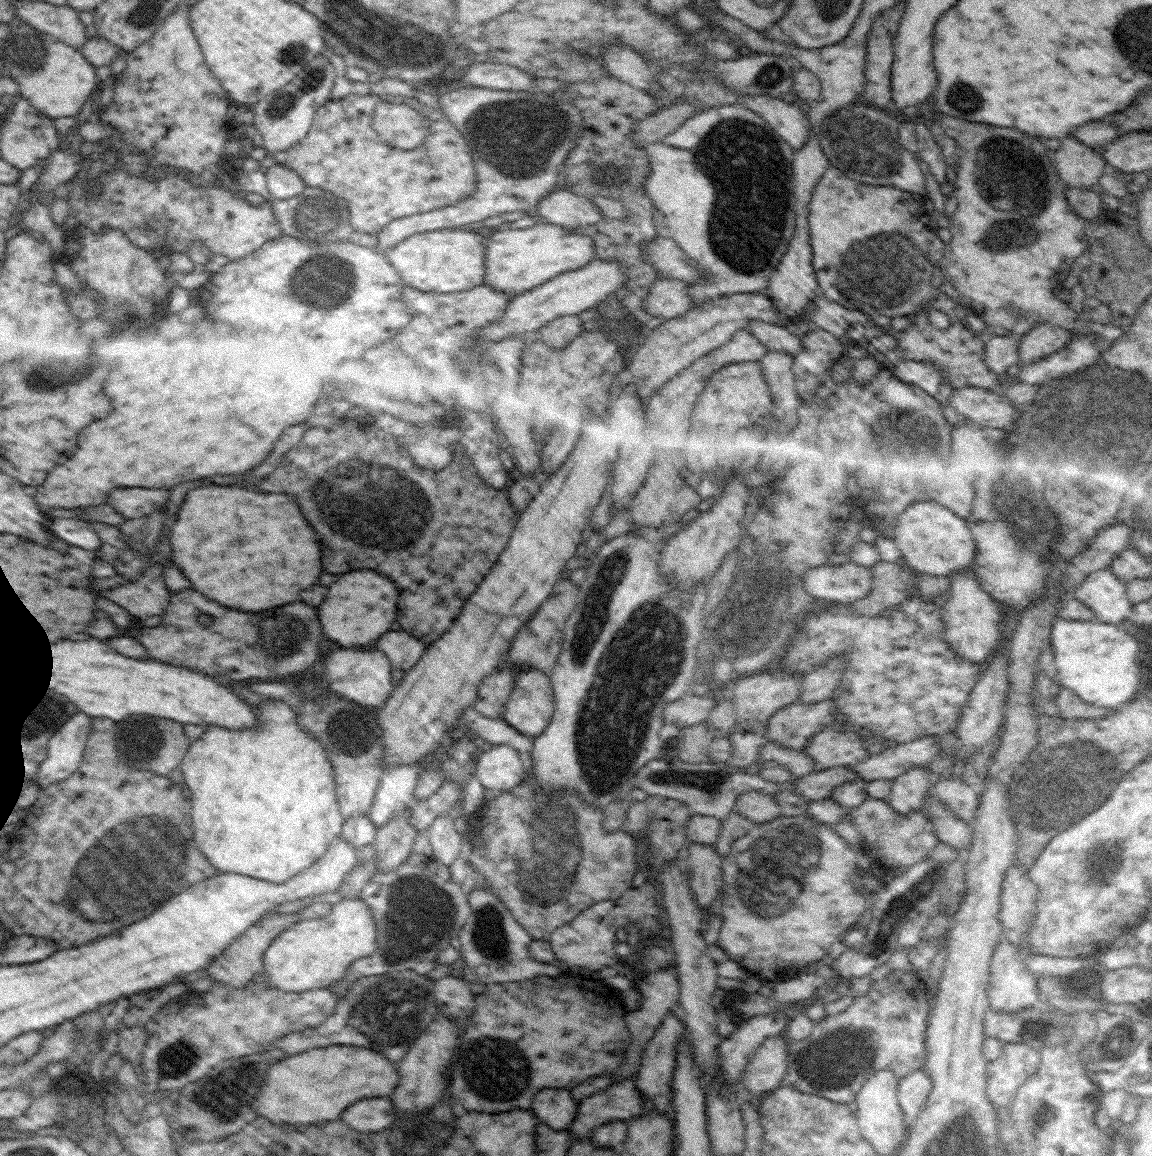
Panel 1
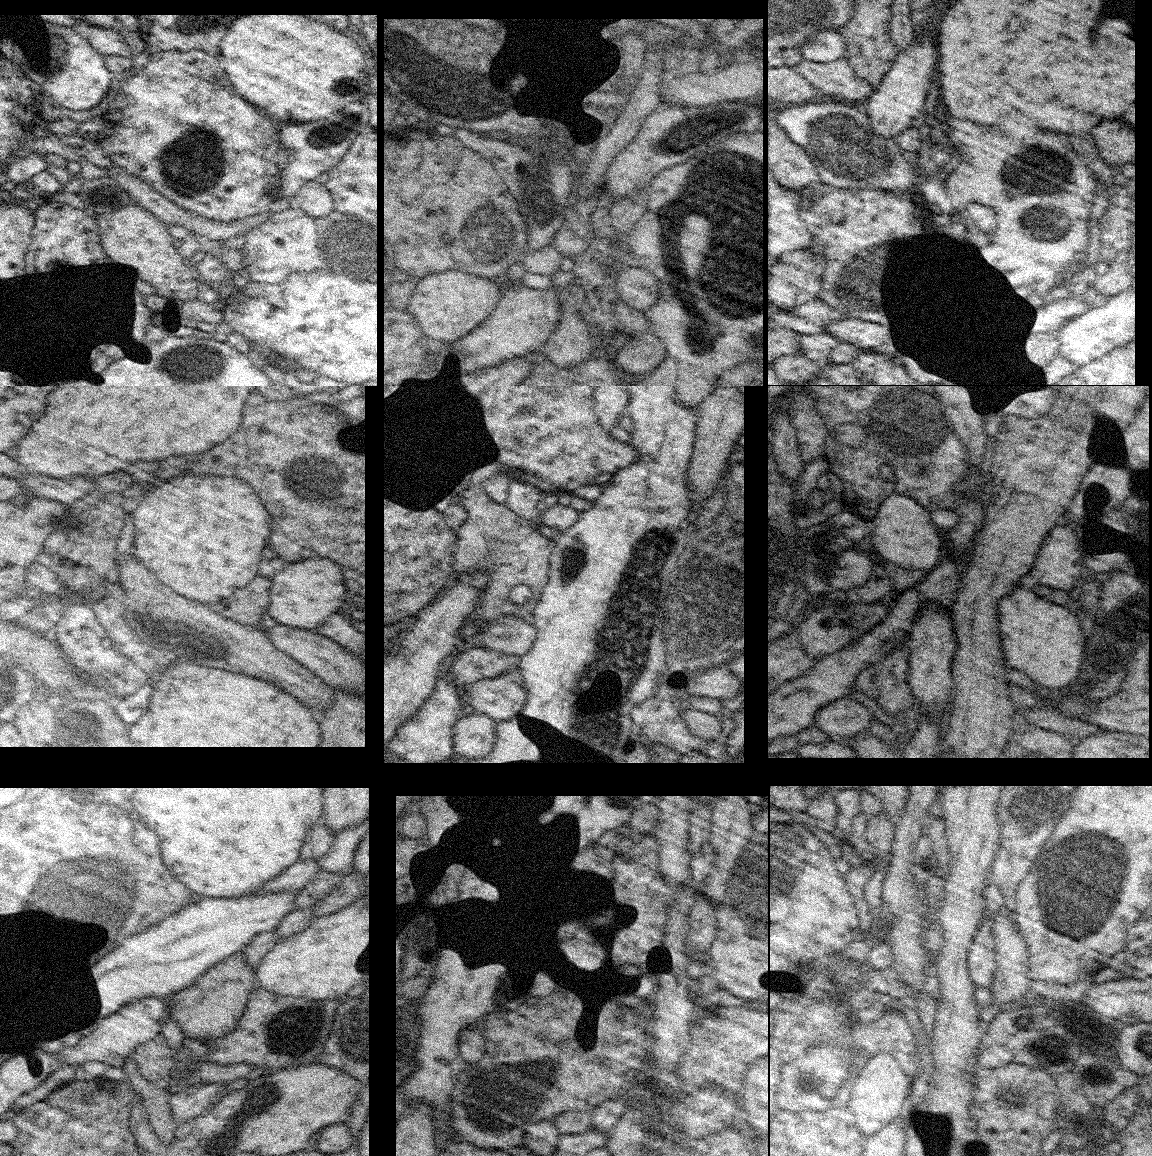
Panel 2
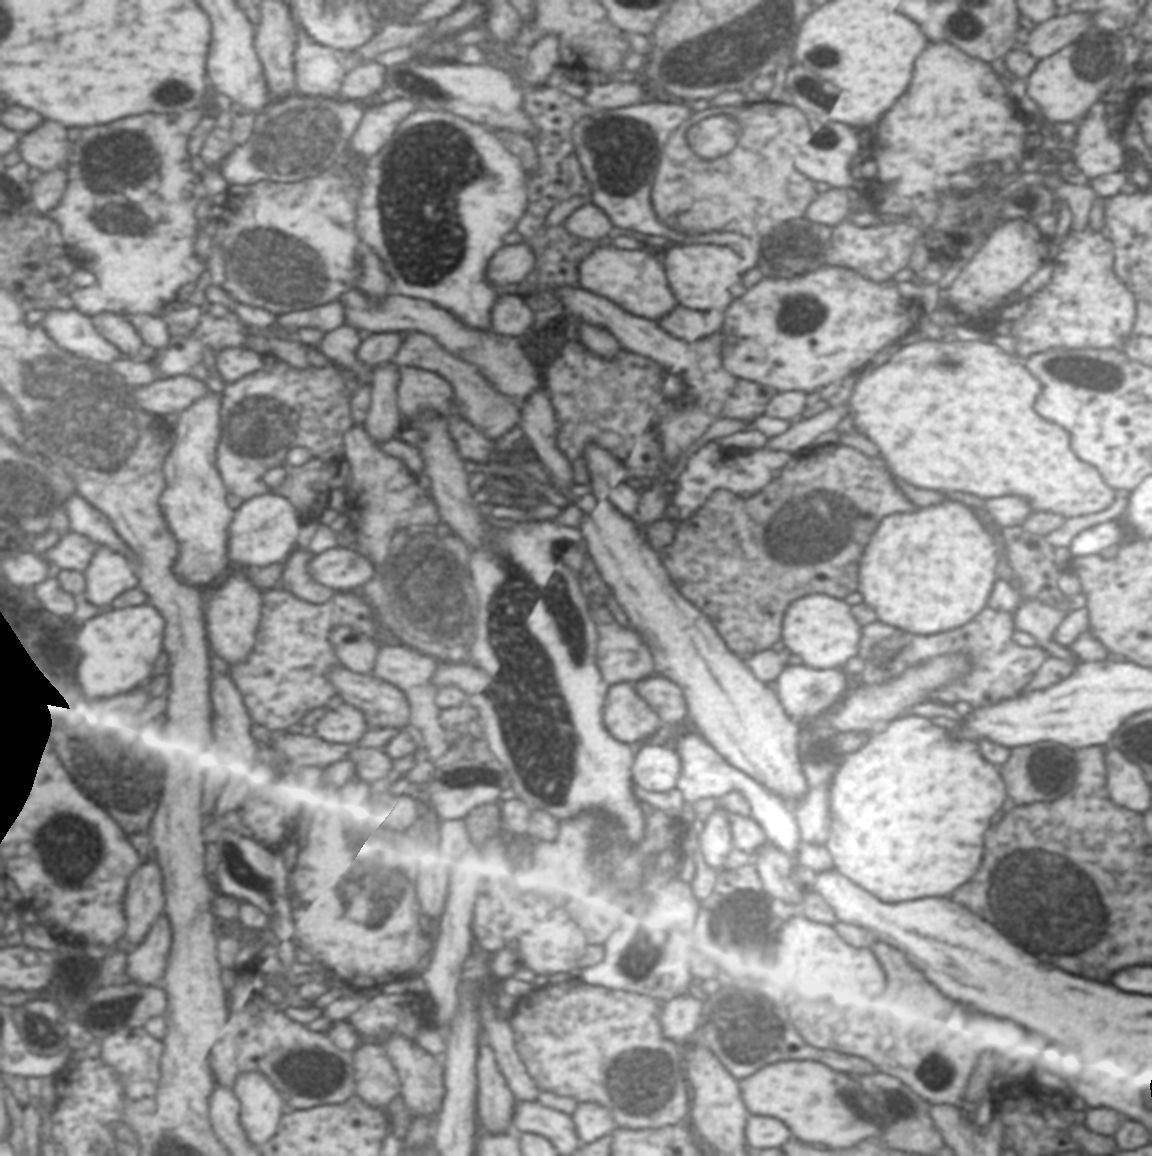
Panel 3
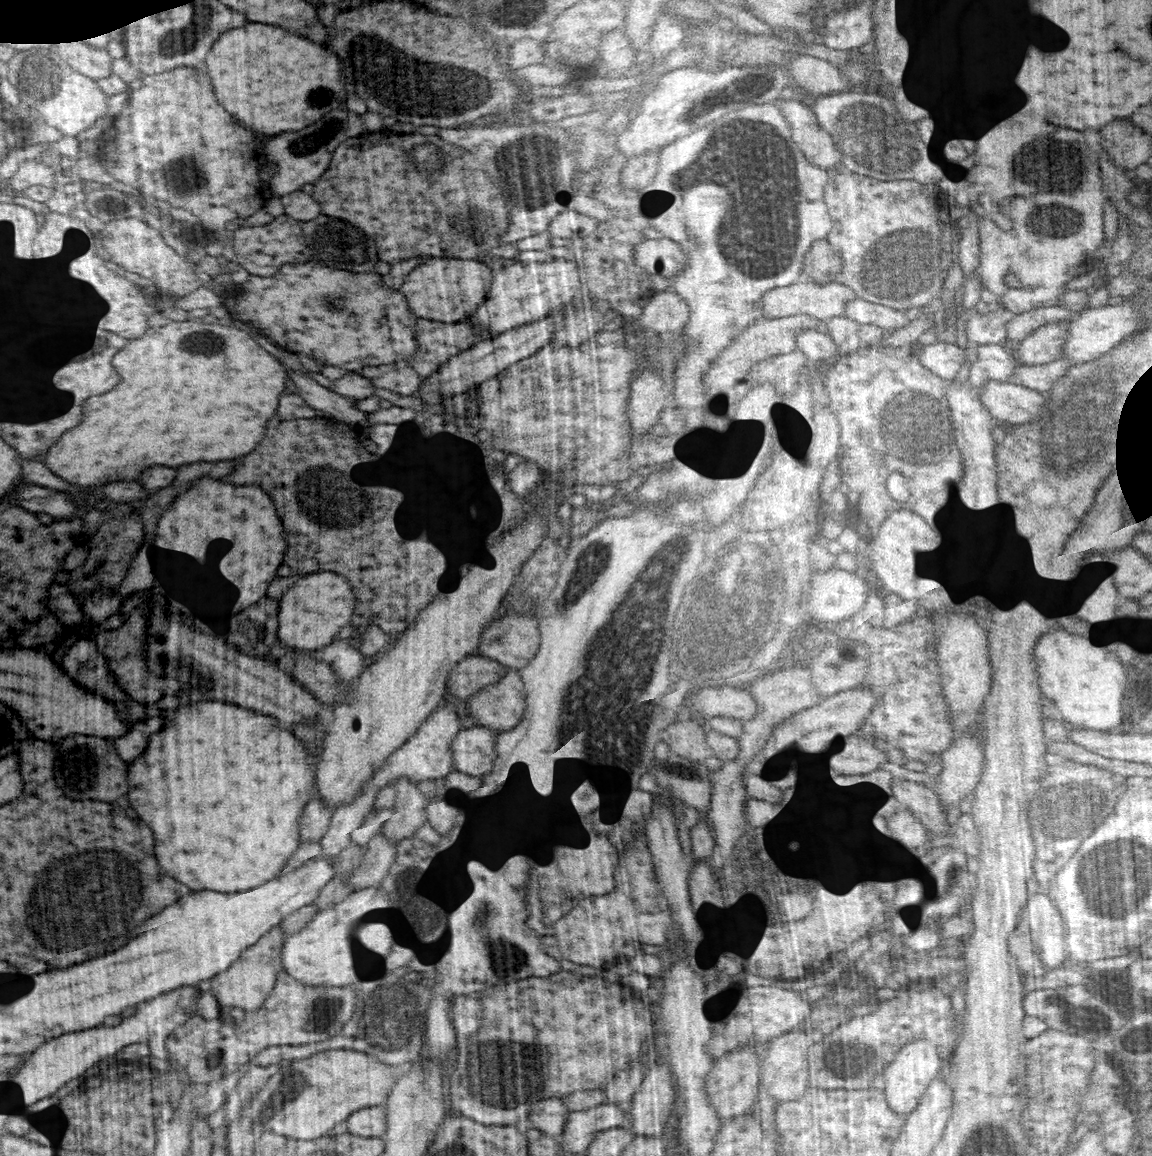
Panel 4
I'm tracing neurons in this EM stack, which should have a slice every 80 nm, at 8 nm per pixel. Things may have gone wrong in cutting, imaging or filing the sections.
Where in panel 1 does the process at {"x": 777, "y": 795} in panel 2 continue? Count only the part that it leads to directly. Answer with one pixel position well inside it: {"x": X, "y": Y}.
{"x": 818, "y": 786}

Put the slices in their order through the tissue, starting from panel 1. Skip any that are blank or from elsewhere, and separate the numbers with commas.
1, 3, 4, 2

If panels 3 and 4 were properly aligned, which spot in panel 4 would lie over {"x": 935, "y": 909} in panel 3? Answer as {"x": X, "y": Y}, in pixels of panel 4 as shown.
{"x": 201, "y": 903}

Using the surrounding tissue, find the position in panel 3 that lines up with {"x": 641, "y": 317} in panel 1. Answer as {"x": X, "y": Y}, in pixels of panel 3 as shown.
{"x": 526, "y": 331}

